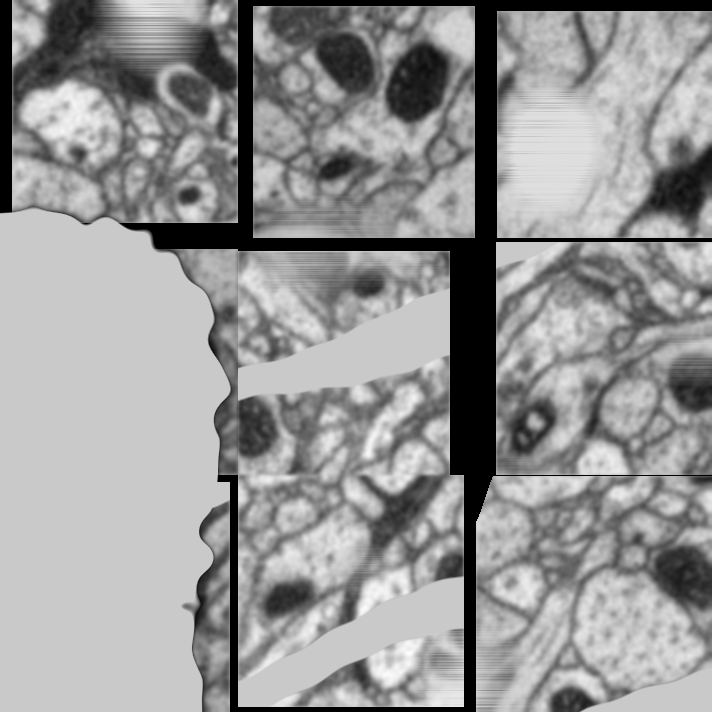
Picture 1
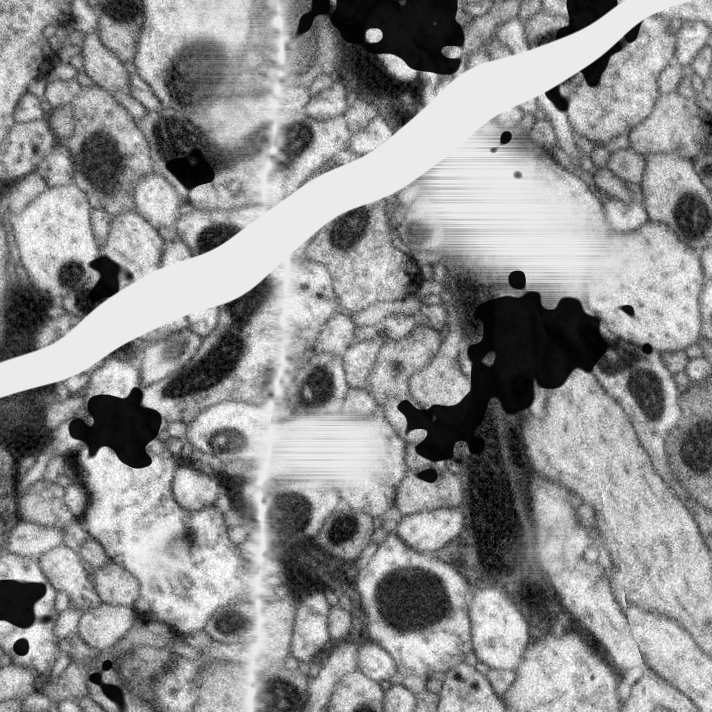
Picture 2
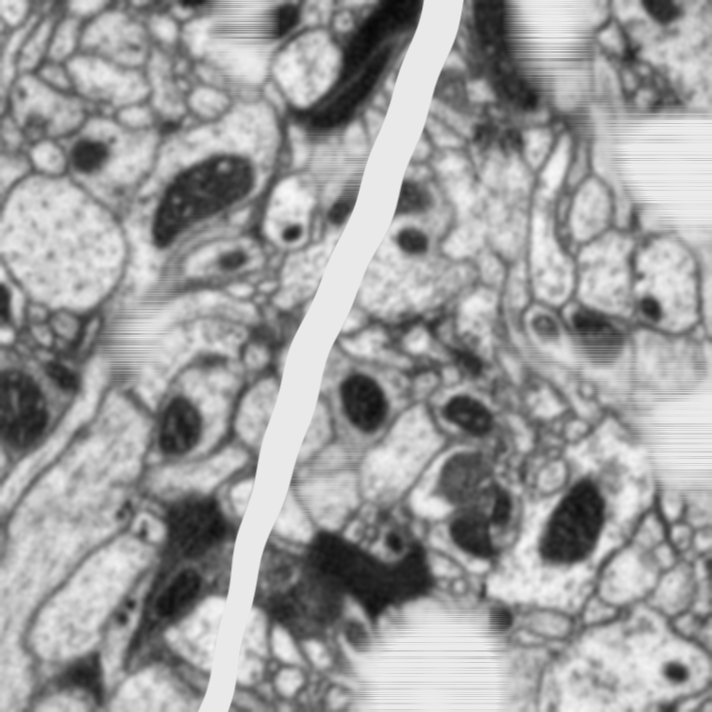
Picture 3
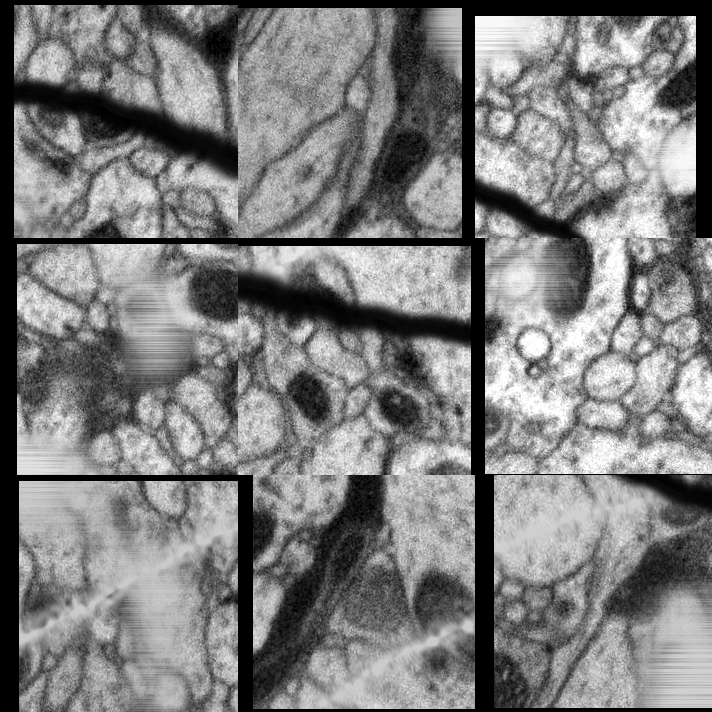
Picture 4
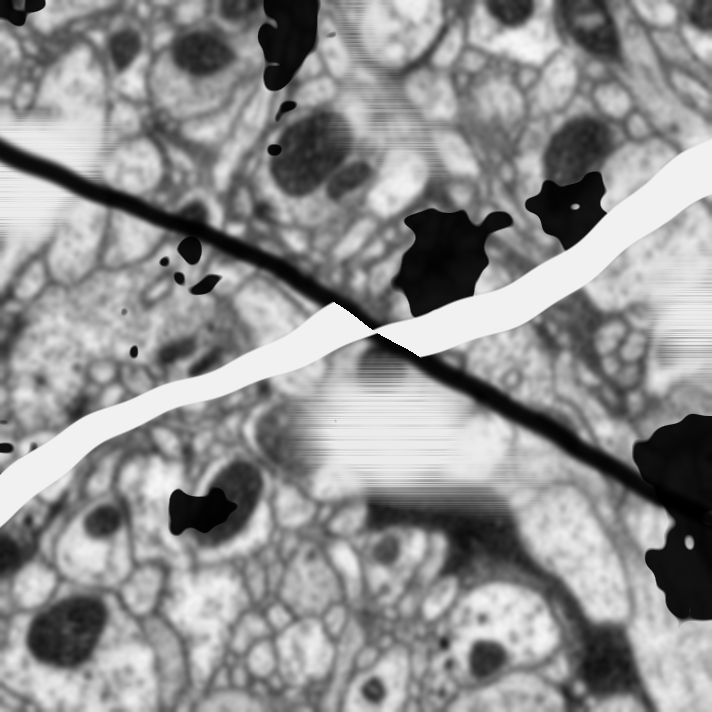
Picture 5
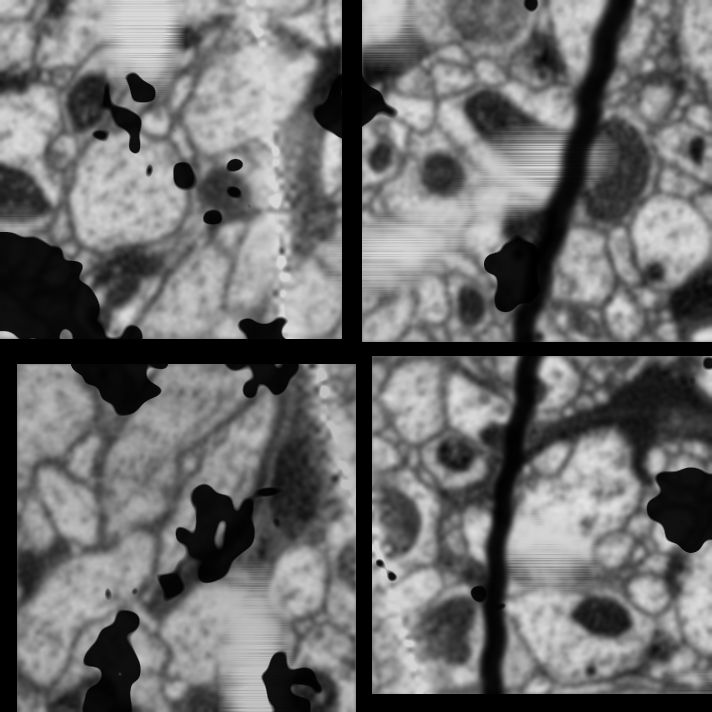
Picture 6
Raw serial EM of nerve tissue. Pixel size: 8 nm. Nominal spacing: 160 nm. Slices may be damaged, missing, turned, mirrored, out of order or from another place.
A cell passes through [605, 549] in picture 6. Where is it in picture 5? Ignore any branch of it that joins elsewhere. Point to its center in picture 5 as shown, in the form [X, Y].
[95, 548]

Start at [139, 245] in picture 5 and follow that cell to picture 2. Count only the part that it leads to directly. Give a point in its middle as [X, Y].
[129, 262]

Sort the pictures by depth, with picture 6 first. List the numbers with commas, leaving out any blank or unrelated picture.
6, 2, 4, 3, 1, 5

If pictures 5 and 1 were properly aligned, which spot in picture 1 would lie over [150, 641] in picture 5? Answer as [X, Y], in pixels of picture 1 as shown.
[421, 191]

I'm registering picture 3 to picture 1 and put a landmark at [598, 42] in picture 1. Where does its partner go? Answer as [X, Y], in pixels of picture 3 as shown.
[4, 540]

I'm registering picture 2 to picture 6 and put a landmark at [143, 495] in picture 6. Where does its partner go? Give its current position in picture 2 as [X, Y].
[655, 576]

